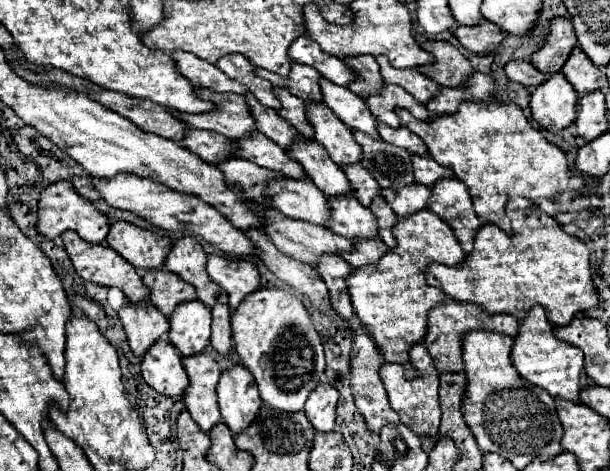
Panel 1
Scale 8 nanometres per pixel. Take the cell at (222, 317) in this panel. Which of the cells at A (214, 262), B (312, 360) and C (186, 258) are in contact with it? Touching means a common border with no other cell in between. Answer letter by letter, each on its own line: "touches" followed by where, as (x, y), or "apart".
A: touches (227, 298)
B: touches (231, 331)
C: touches (216, 298)

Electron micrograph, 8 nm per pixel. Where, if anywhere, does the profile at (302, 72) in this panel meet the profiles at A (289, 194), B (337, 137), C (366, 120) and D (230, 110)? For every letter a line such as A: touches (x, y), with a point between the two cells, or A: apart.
A: apart
B: touches (313, 100)
C: touches (320, 88)
D: apart

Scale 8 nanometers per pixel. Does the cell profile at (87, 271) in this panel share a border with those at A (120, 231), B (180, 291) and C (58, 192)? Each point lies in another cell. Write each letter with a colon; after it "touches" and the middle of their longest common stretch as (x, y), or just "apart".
A: touches (122, 256)
B: touches (145, 285)
C: touches (81, 237)

